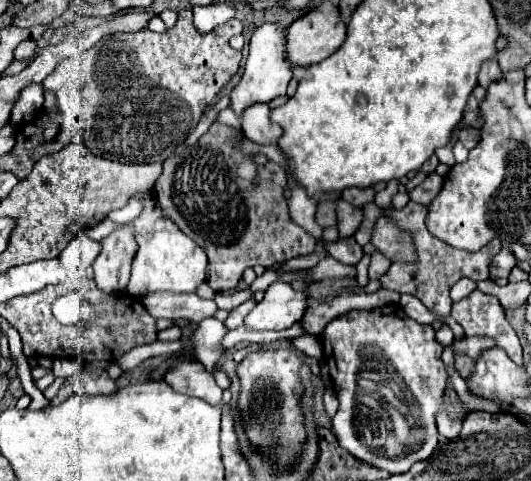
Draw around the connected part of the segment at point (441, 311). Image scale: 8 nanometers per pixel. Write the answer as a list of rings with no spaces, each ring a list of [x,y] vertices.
[[[409,201],[405,205],[405,209],[393,211],[393,219],[397,219],[399,227],[407,229],[413,235],[413,241],[415,241],[415,247],[417,247],[417,253],[419,253],[419,261],[415,265],[393,263],[391,271],[387,271],[379,281],[381,281],[383,289],[391,289],[391,291],[397,291],[397,293],[413,293],[413,295],[421,297],[423,305],[429,311],[433,311],[435,315],[441,317],[443,325],[437,329],[435,339],[437,339],[437,343],[443,343],[443,347],[447,347],[455,341],[455,335],[453,335],[451,327],[447,325],[447,321],[445,321],[445,317],[451,315],[451,297],[449,297],[451,285],[457,283],[463,277],[473,279],[473,281],[489,279],[489,263],[491,263],[491,257],[501,249],[501,241],[491,239],[483,249],[479,249],[475,253],[465,251],[465,257],[463,257],[463,255],[459,255],[461,251],[455,251],[453,247],[449,247],[447,243],[443,243],[441,239],[433,237],[427,231],[425,217],[427,217],[427,207],[421,205],[421,203],[413,203],[413,201]]]

